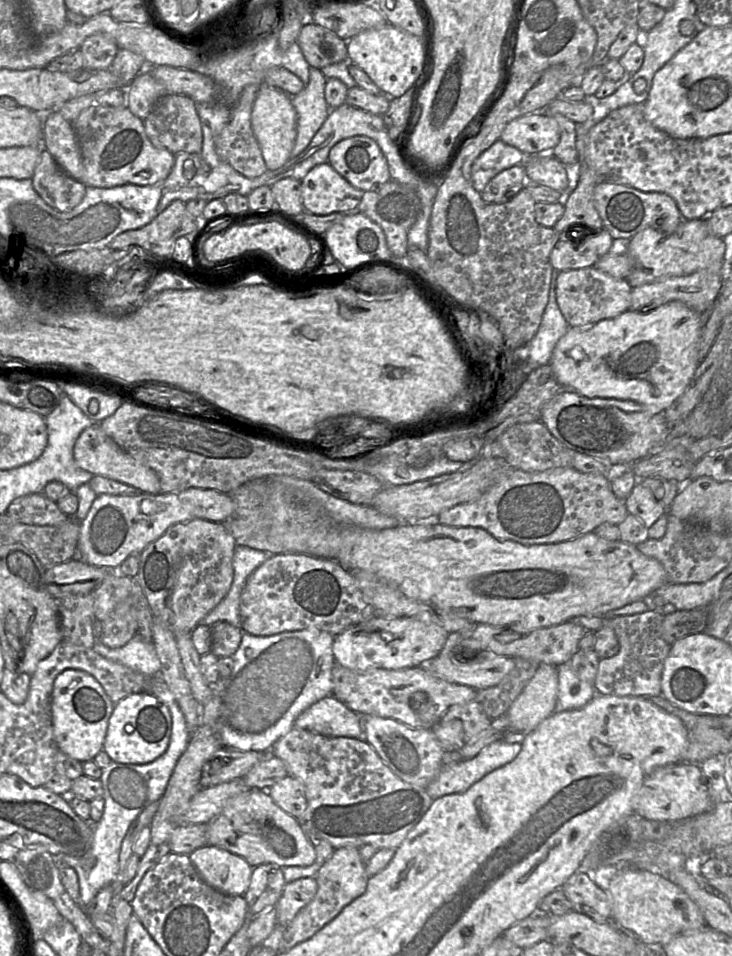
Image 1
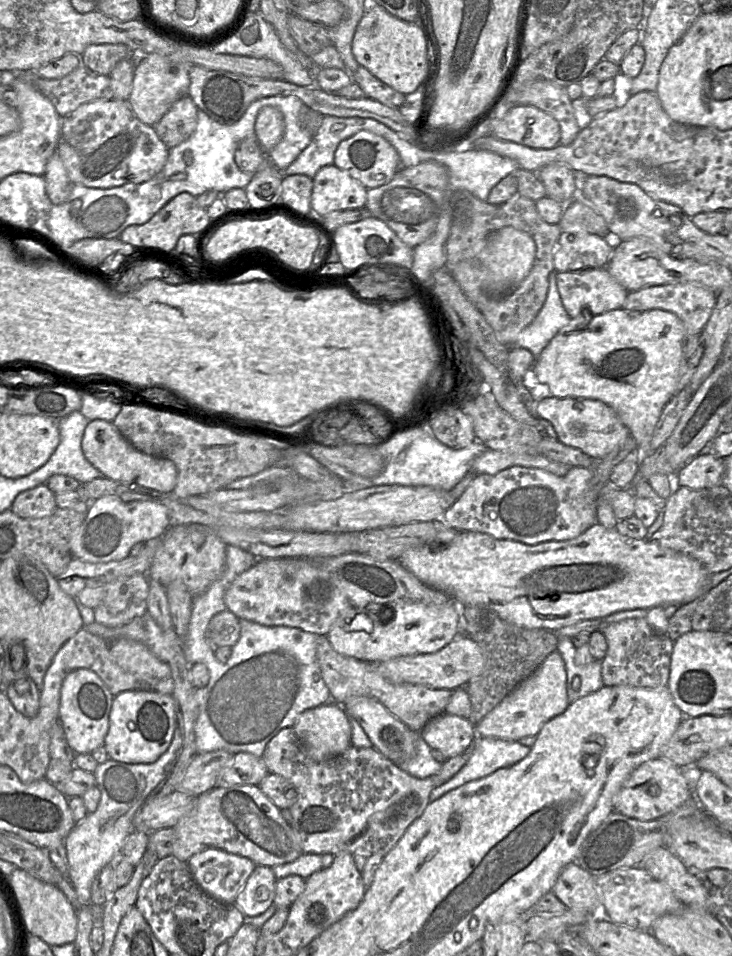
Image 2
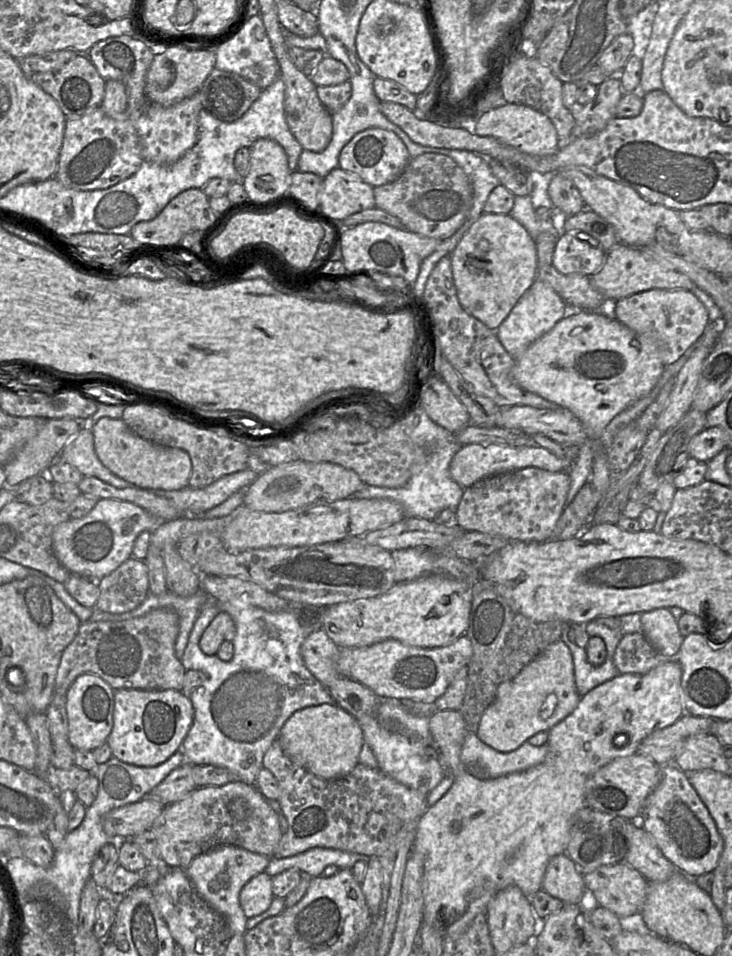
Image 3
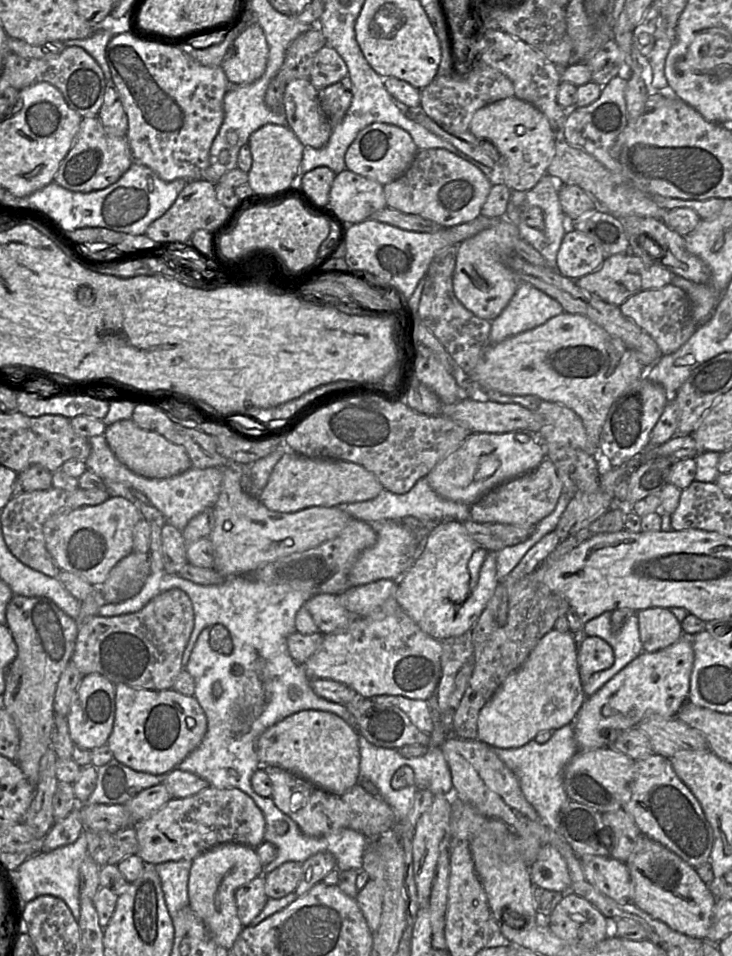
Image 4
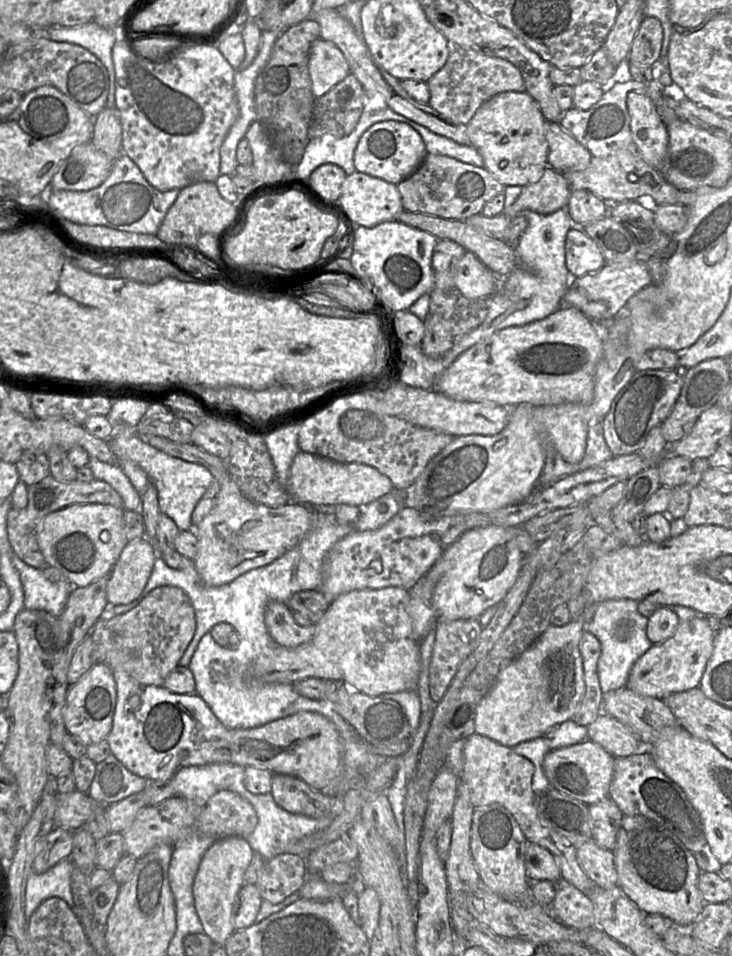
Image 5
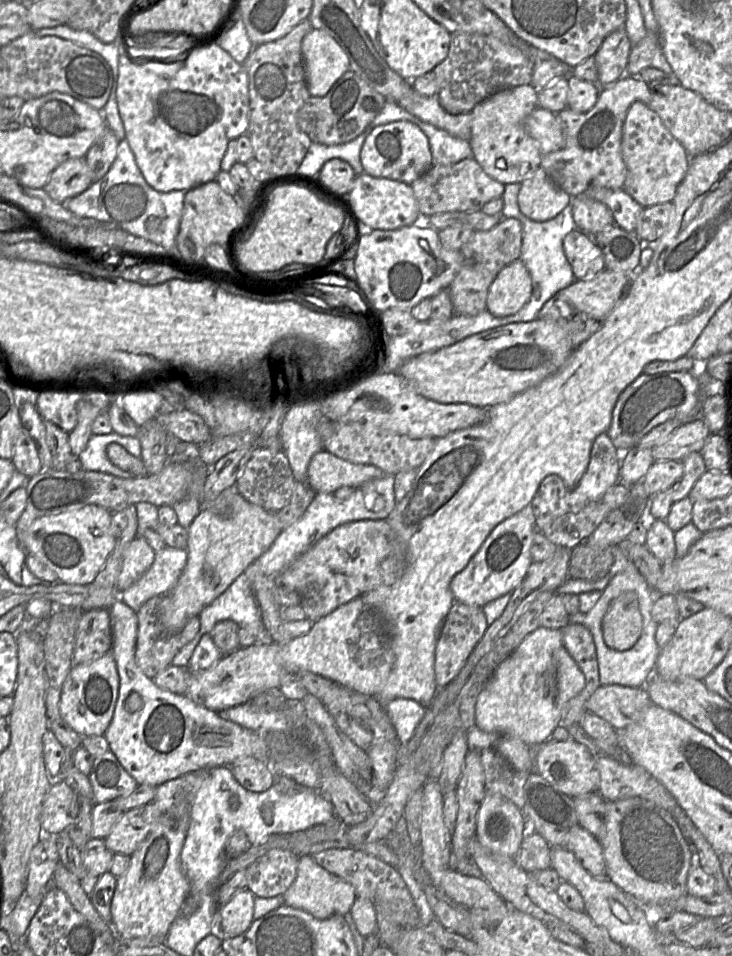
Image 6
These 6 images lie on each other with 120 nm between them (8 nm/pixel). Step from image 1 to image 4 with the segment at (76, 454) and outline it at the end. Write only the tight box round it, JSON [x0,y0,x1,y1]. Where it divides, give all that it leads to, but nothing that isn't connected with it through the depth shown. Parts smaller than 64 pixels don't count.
[104,419,192,479]

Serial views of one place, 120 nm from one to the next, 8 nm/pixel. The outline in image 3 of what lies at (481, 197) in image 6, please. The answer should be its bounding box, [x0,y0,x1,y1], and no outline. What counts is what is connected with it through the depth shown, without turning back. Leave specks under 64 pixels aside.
[374,153,472,240]

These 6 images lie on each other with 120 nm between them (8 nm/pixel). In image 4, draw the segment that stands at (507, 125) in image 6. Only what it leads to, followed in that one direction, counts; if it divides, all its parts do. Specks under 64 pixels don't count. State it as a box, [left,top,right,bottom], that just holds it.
[469,96,561,191]

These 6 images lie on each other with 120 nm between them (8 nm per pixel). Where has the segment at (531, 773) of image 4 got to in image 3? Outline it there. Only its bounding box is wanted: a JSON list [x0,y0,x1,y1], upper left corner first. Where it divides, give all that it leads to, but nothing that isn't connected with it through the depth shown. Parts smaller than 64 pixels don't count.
[460,732,547,779]

